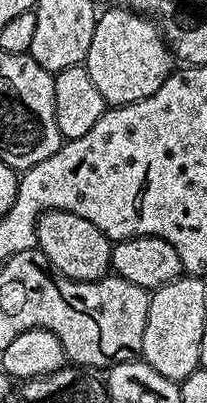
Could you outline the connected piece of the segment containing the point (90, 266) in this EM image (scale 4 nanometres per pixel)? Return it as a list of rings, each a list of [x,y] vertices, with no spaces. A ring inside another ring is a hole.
[[[43,211],[36,225],[37,250],[46,256],[47,263],[58,274],[76,281],[96,281],[111,270],[110,252],[112,241],[92,221],[76,217],[67,211]]]

